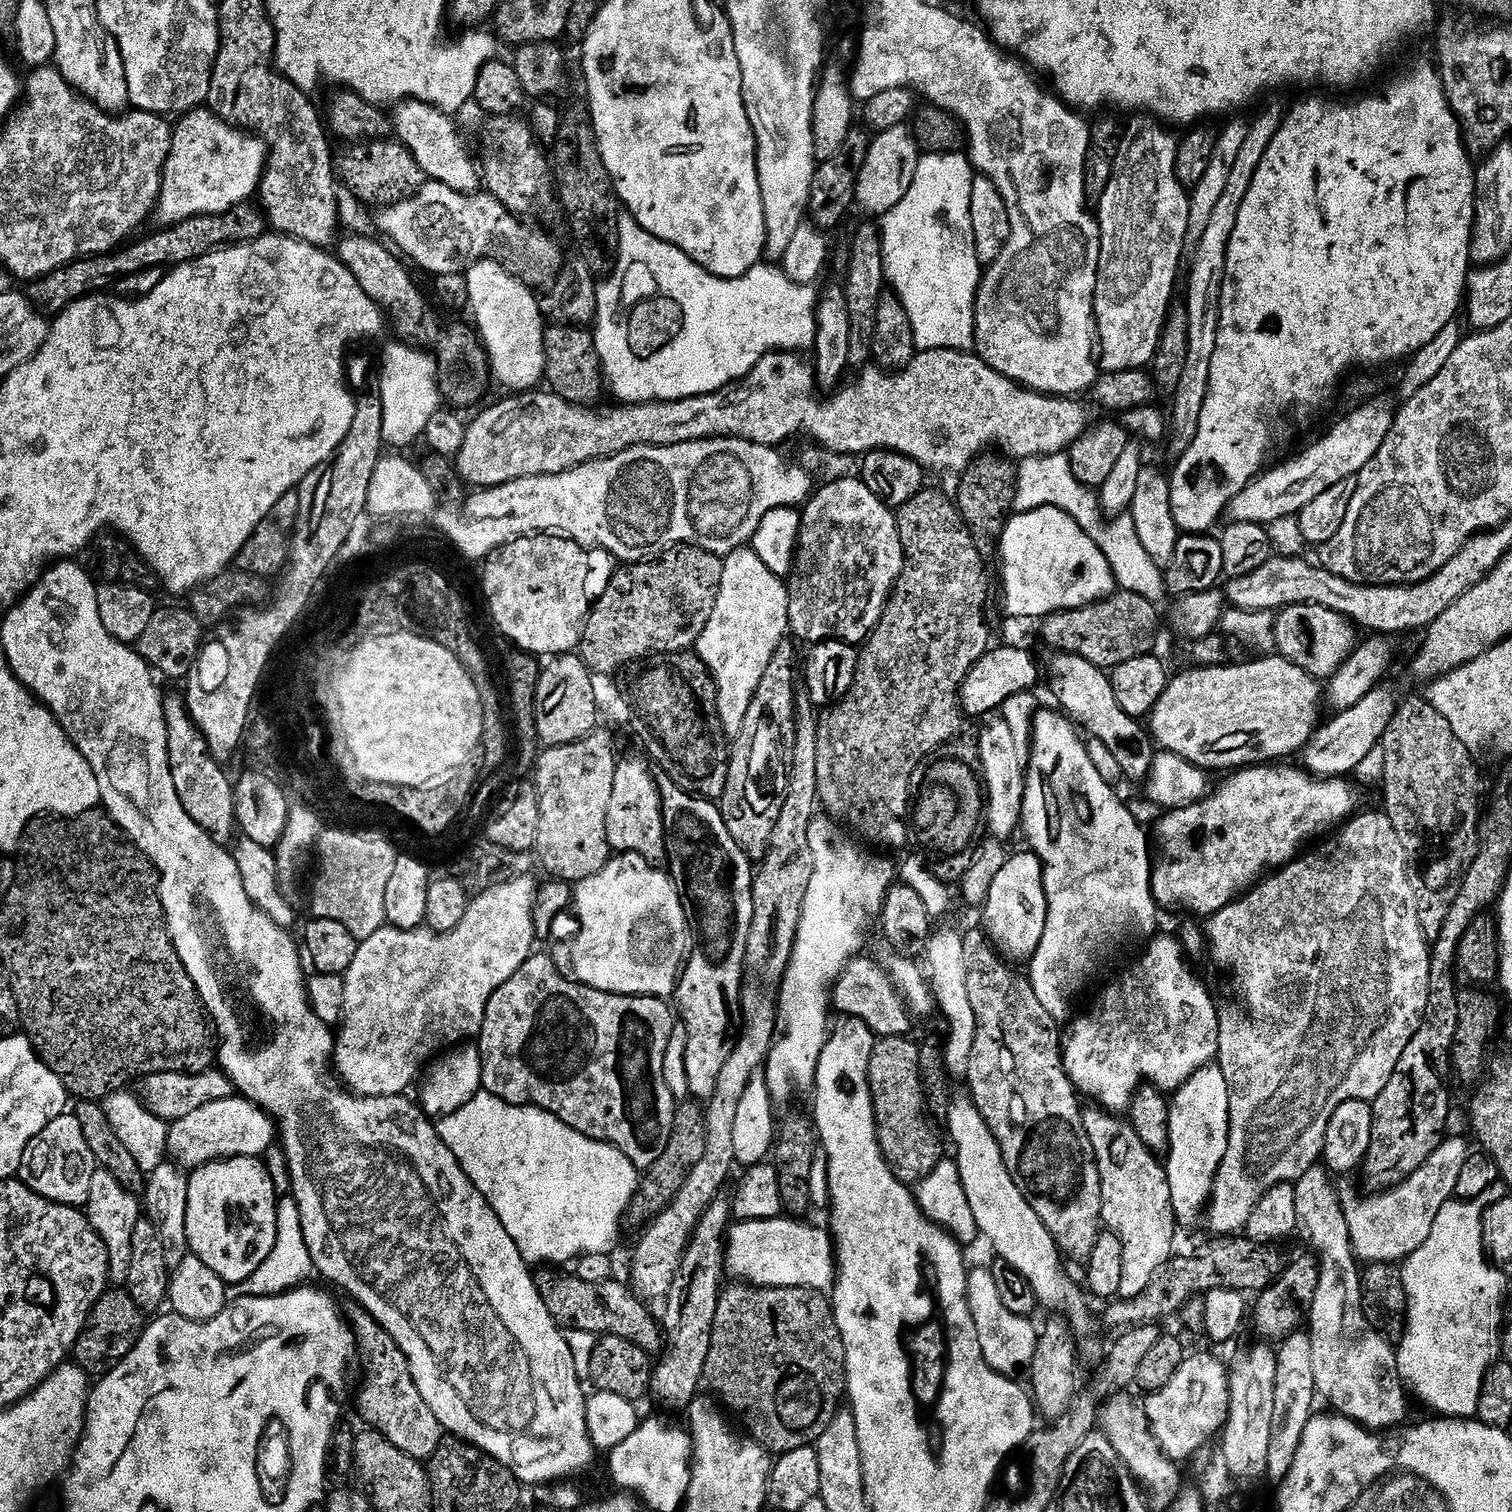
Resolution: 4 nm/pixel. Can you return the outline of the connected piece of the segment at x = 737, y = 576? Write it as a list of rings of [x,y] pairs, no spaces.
[[[753,550],[732,552],[723,561],[720,593],[694,648],[715,679],[724,731],[736,734],[752,708],[762,678],[772,668],[772,659],[789,635],[788,611],[794,600],[789,585],[787,588],[785,581],[770,571]]]

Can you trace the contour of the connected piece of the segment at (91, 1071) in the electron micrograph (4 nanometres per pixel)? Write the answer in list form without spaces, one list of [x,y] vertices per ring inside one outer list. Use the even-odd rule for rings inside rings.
[[[100,811],[84,812],[80,816],[52,814],[33,823],[26,833],[28,861],[22,864],[22,879],[16,883],[6,901],[8,912],[12,915],[8,920],[8,948],[12,951],[10,967],[26,1001],[27,1011],[28,1008],[32,1011],[32,1020],[36,1023],[35,1035],[40,1035],[52,1047],[54,1055],[64,1059],[63,1067],[72,1073],[75,1085],[80,1086],[82,1091],[88,1092],[92,1095],[89,1097],[96,1100],[127,1087],[127,1083],[134,1076],[147,1078],[154,1072],[211,1069],[217,1063],[218,1047],[218,1040],[208,1040],[208,1024],[204,1024],[204,1016],[200,1016],[196,992],[192,992],[192,984],[188,984],[184,968],[176,964],[176,956],[172,956],[172,948],[168,948],[164,924],[160,924],[160,909],[164,906],[162,887],[152,872],[148,872],[148,864],[144,864],[144,860],[140,860],[140,856],[136,856],[136,852],[128,848],[129,844],[120,842],[123,827],[117,821],[115,824],[106,813]]]

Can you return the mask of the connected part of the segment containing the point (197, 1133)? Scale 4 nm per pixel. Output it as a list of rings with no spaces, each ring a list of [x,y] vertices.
[[[233,1094],[201,1106],[191,1114],[186,1114],[186,1118],[175,1121],[168,1133],[168,1143],[191,1166],[208,1164],[211,1160],[229,1156],[263,1157],[264,1151],[271,1146],[272,1139],[275,1141],[278,1136],[275,1127],[264,1128],[268,1121],[269,1117],[262,1114],[257,1101],[244,1094]]]

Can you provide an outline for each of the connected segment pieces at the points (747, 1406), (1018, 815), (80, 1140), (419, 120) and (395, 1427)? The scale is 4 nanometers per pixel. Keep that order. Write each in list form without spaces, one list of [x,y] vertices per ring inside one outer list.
[[[736,1282],[736,1285],[725,1287],[720,1294],[718,1302],[718,1314],[714,1314],[714,1334],[710,1334],[710,1354],[706,1358],[704,1375],[707,1383],[712,1383],[712,1388],[724,1399],[728,1408],[736,1412],[745,1412],[753,1416],[770,1435],[776,1440],[785,1440],[788,1446],[811,1445],[813,1441],[831,1424],[837,1411],[842,1408],[842,1402],[846,1396],[848,1387],[848,1373],[846,1371],[846,1353],[844,1343],[840,1337],[840,1331],[836,1325],[836,1315],[832,1313],[832,1305],[829,1297],[823,1291],[811,1286],[803,1288],[772,1288],[769,1286],[749,1286],[744,1282]]]
[[[990,714],[984,722],[976,748],[987,783],[986,826],[991,829],[989,831],[993,837],[1006,842],[1021,825],[1023,800],[1028,787],[1030,746],[1026,740],[1024,742],[1017,738],[1017,731],[1008,718]]]
[[[71,1114],[50,1121],[46,1130],[42,1130],[42,1134],[38,1134],[33,1140],[30,1155],[26,1160],[27,1171],[32,1171],[31,1179],[37,1191],[48,1199],[73,1206],[88,1204],[97,1167],[98,1157],[84,1133],[84,1121],[79,1115]]]
[[[406,98],[396,105],[393,113],[394,130],[397,137],[420,160],[427,175],[446,183],[457,192],[475,193],[480,184],[480,172],[476,163],[470,158],[465,140],[460,136],[458,128],[449,113],[429,101]]]
[[[356,1310],[350,1316],[352,1330],[356,1334],[358,1352],[364,1356],[364,1385],[360,1388],[360,1412],[398,1446],[413,1458],[423,1461],[437,1454],[446,1433],[438,1422],[434,1410],[422,1398],[411,1373],[410,1362],[394,1340],[376,1321],[374,1316],[363,1310]]]

